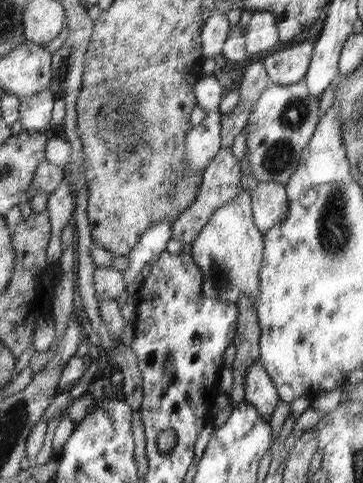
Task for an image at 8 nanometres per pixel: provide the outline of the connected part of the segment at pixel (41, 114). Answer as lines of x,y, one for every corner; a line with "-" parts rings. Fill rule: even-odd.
50,90
20,98
19,119
25,131
30,134
44,134
46,130
51,129
58,133
51,124
55,100
54,94

